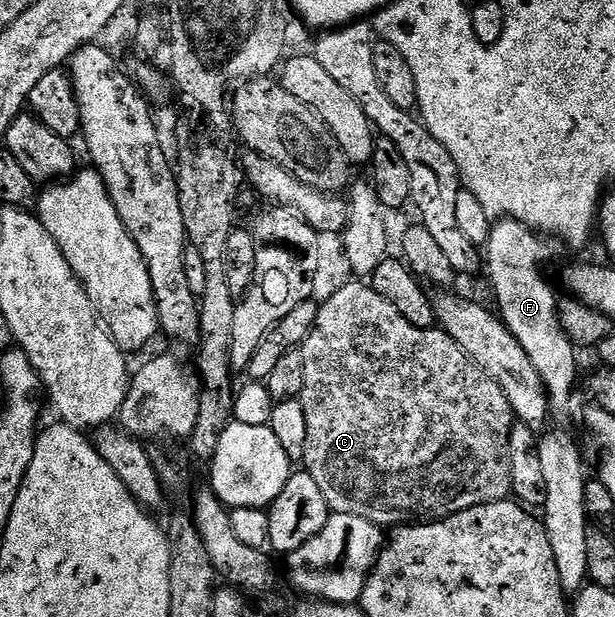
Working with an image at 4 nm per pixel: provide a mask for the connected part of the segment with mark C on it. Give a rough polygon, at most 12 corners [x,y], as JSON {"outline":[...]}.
{"outline":[[346,283],[300,348],[331,512],[511,494],[504,389]]}

